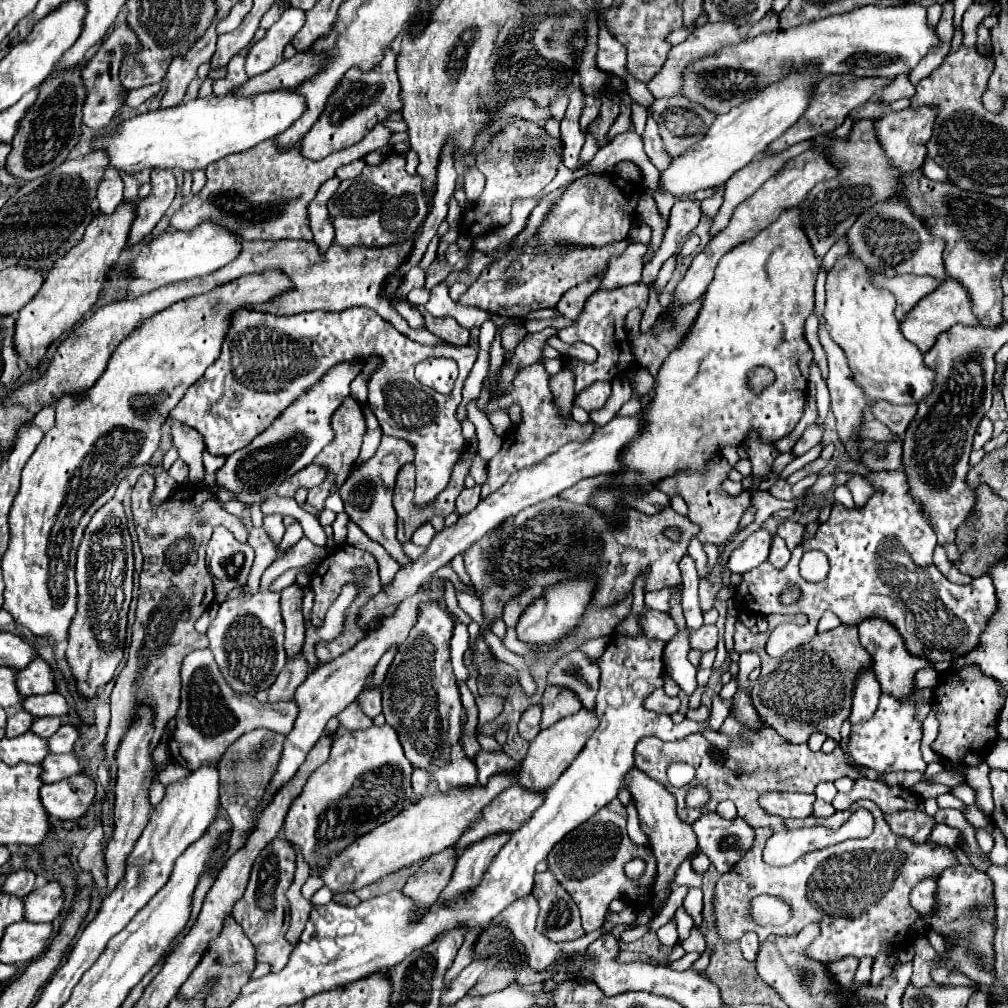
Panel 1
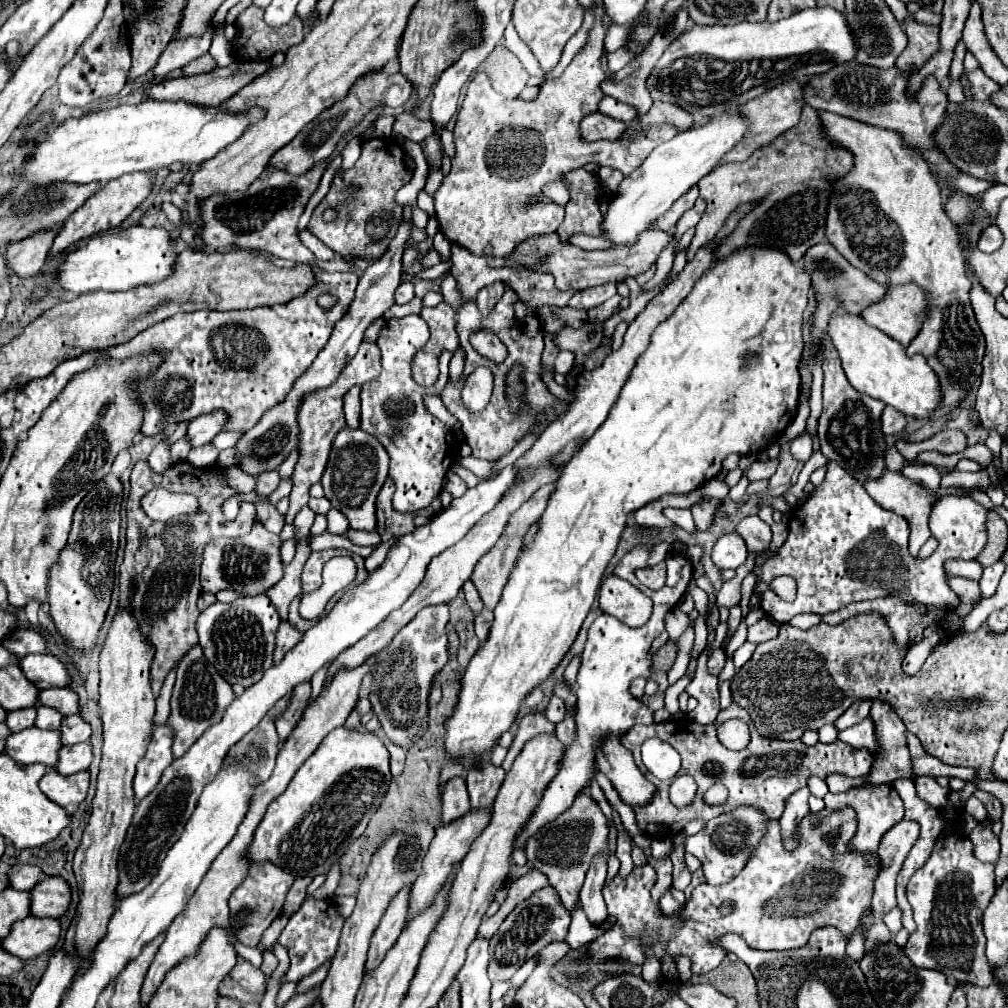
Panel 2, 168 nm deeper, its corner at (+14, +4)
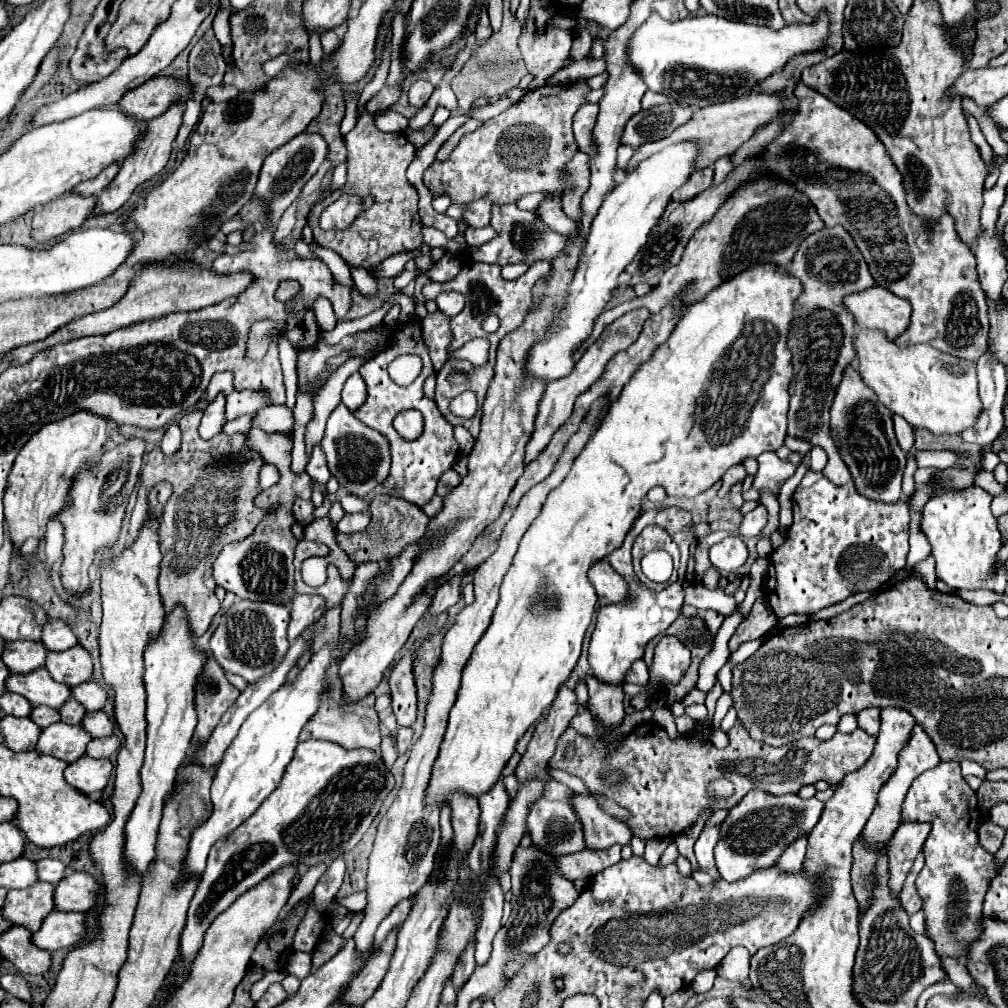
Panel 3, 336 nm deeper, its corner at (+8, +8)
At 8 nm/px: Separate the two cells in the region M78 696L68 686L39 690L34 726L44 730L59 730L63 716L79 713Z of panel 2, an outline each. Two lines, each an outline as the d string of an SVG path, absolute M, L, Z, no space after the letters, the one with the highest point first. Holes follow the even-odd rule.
M68 686L64 688L50 688L39 690L37 706L54 708L62 716L74 715L79 713L78 696Z
M37 706L34 726L44 730L59 730L63 716L54 708Z

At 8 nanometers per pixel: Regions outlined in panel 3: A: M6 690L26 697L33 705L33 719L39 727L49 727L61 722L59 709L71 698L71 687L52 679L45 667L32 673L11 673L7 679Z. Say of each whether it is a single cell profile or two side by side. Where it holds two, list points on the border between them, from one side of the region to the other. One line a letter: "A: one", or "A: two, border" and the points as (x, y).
A: two, border (33, 707), (45, 705), (58, 710)

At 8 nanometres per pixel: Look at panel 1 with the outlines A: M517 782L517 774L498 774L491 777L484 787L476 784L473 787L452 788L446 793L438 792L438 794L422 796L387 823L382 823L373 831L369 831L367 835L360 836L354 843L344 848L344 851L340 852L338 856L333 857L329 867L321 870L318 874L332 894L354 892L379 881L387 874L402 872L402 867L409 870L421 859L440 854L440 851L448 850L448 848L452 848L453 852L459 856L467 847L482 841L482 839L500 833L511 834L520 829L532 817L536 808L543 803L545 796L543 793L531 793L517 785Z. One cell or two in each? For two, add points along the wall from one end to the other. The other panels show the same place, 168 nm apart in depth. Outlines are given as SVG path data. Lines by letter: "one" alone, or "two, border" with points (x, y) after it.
A: two, border (516, 784), (502, 790), (481, 811), (480, 815), (451, 847)

